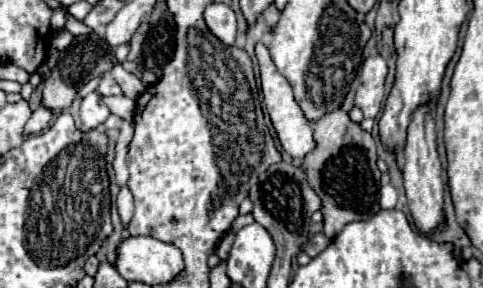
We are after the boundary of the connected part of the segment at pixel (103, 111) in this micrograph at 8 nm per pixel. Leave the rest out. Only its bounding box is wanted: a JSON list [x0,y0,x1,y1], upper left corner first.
[80,91,110,129]

